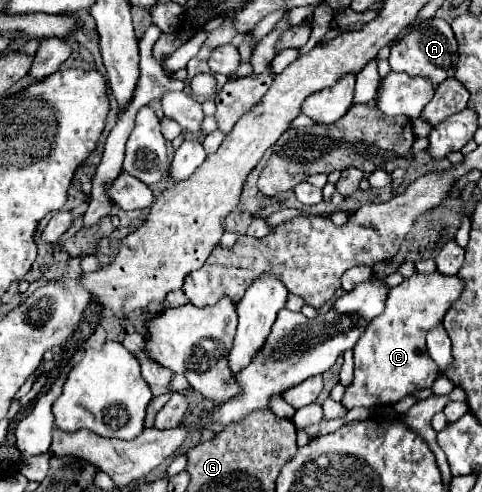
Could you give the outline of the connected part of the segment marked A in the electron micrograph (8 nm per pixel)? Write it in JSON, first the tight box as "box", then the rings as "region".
{"box":[389,18,457,88],"region":[[[431,18],[419,26],[411,34],[407,34],[397,46],[391,48],[389,66],[397,72],[407,72],[409,76],[423,76],[431,80],[433,88],[437,88],[443,80],[455,74],[455,56],[457,56],[457,40],[451,26],[441,18]]]}

